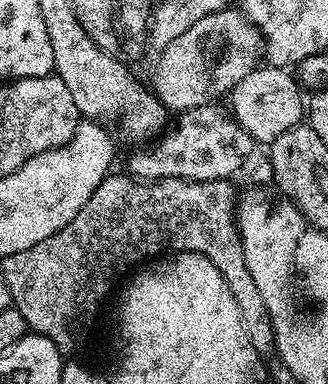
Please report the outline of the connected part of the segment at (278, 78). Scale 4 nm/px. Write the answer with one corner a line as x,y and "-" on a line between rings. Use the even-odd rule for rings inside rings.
258,66
251,74
247,74
247,78
243,78
243,82
233,87
231,115
234,120
240,122
243,130
247,130
247,134
251,134
254,142
271,142
279,138
279,134
302,123
307,112
307,104
303,96
301,100
301,95
303,89
292,71
272,66

